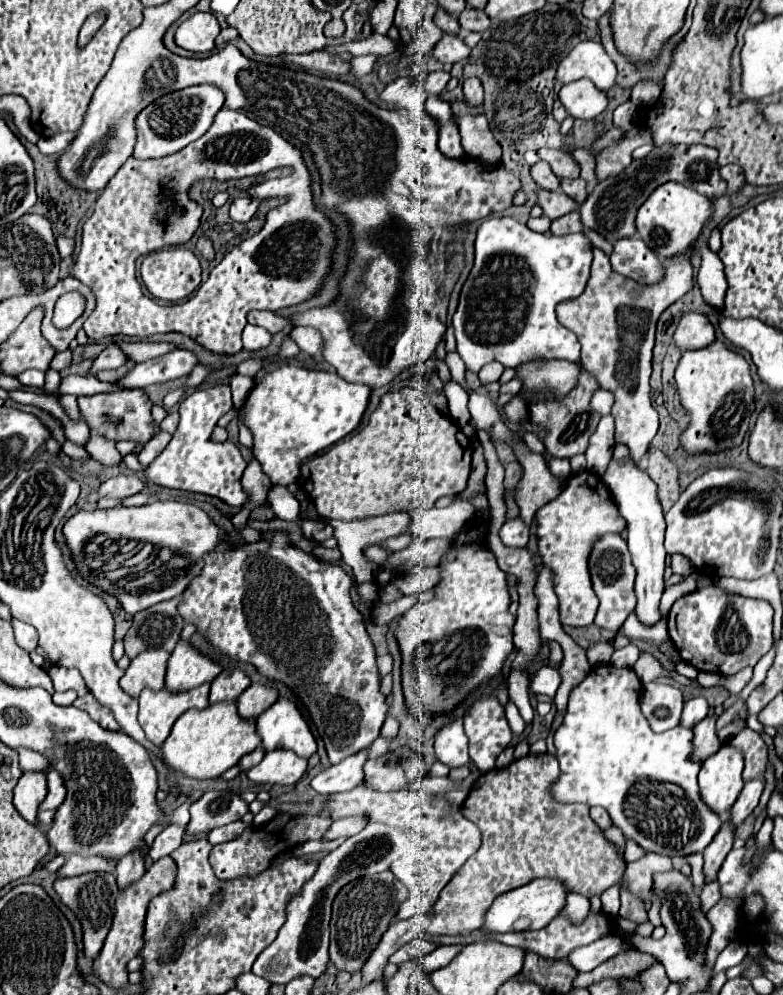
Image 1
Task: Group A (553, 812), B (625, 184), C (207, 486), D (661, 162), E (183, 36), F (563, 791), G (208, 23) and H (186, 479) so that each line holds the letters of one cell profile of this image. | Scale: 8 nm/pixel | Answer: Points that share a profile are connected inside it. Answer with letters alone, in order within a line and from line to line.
A
B D
C H
E G
F

